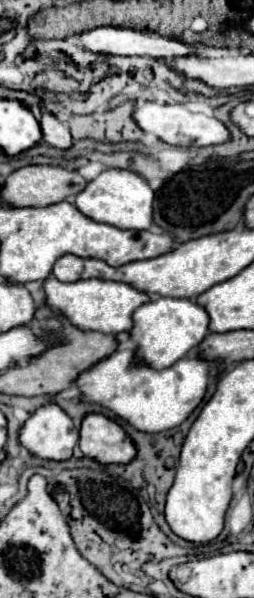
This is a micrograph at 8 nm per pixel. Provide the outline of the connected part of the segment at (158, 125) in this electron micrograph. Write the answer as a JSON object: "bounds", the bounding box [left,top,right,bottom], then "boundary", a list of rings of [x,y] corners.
{"bounds":[133,103,231,147],"boundary":[[[143,103],[139,109],[135,109],[133,119],[145,133],[153,133],[159,139],[163,139],[169,145],[177,147],[207,147],[207,145],[219,145],[231,139],[229,129],[215,117],[205,113],[191,113],[183,105],[159,105],[159,103]]]}

